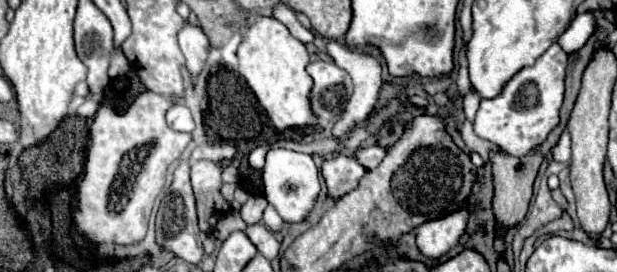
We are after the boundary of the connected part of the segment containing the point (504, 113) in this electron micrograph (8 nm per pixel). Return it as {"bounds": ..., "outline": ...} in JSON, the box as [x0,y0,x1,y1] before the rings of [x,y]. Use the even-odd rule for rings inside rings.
{"bounds":[474,42,568,156],"outline":[[[554,42],[534,66],[522,68],[504,86],[502,94],[494,100],[482,100],[474,120],[474,132],[498,144],[506,154],[526,156],[534,146],[540,146],[546,136],[558,126],[558,112],[564,98],[564,70],[568,64],[568,54]]]}

